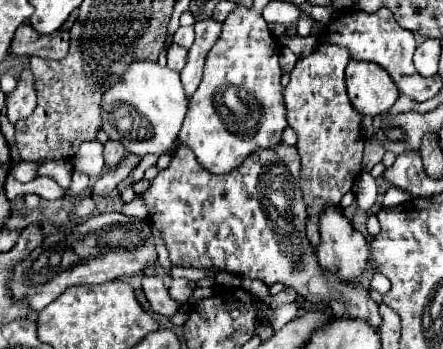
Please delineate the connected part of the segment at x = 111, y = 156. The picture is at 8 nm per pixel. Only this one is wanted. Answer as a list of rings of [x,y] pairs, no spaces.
[[[107,142],[105,144],[105,166],[115,168],[125,158],[125,148],[119,142]]]

